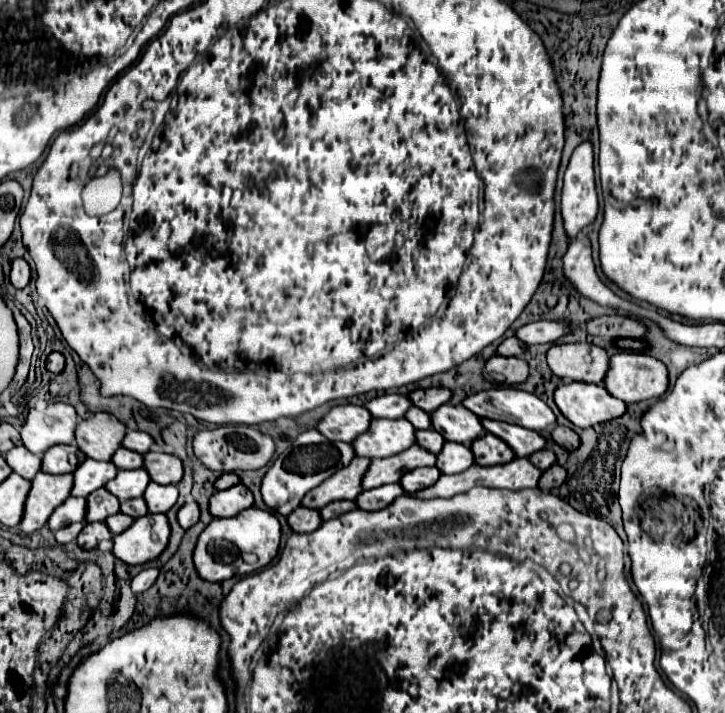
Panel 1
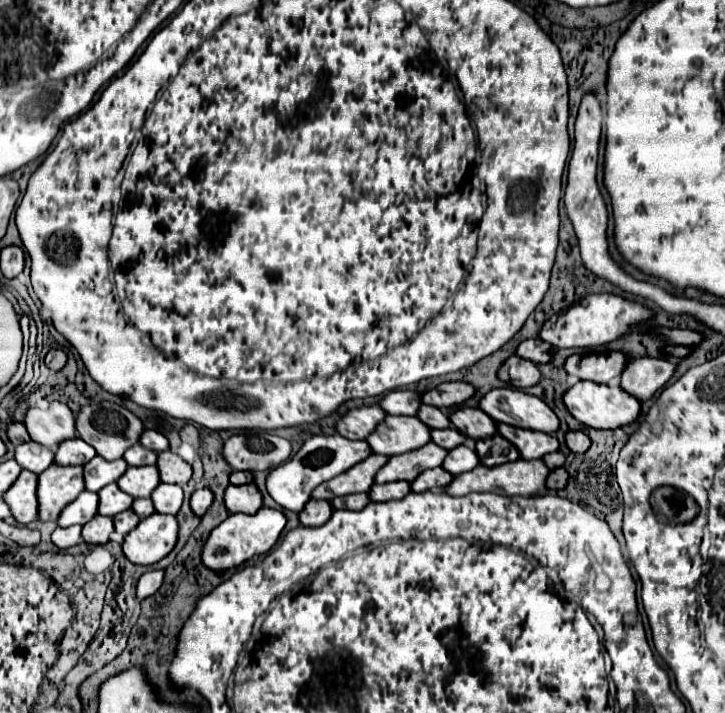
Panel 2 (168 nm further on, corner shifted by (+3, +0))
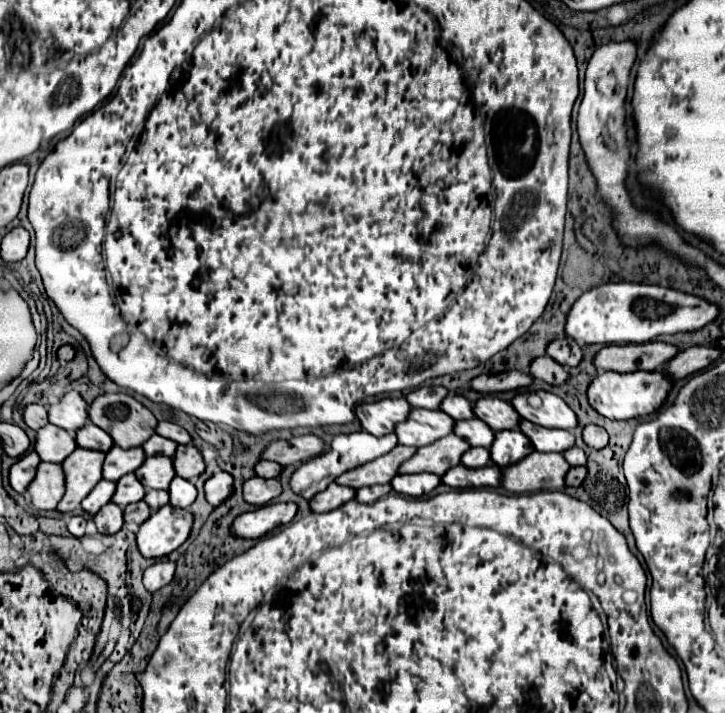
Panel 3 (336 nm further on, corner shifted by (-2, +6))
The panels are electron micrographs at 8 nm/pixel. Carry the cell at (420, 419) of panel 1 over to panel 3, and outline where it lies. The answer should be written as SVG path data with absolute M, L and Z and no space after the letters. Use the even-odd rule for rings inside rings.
M448 395L448 397L440 403L440 409L442 409L446 415L450 415L454 421L474 417L470 403L468 403L464 397L460 397L460 395Z

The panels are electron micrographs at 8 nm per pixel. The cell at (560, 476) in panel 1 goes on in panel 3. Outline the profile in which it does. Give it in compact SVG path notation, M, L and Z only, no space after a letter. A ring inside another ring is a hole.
M570 467L564 481L568 487L580 487L584 477L586 477L586 467Z

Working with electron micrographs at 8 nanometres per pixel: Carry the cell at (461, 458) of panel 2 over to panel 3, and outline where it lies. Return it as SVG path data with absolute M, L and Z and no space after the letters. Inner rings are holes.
M470 447L470 449L462 455L460 463L462 463L464 467L478 469L478 467L484 467L484 465L490 463L490 453L488 453L486 447Z

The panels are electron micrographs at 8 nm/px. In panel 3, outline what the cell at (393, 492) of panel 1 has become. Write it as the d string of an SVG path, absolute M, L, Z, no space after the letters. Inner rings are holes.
M416 473L416 475L396 475L390 485L396 493L408 497L420 497L430 493L440 483L440 477L434 473Z

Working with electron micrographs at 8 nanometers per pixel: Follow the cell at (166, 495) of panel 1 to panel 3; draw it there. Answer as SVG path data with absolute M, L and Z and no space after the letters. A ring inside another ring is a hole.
M176 477L170 483L168 493L170 493L170 505L180 507L180 509L188 509L196 499L196 487L182 477Z

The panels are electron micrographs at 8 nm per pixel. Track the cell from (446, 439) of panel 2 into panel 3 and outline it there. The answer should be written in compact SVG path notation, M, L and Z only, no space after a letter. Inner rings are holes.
M466 419L466 421L456 421L454 423L454 435L462 437L468 445L480 445L480 447L490 447L494 441L494 431L486 427L480 419Z

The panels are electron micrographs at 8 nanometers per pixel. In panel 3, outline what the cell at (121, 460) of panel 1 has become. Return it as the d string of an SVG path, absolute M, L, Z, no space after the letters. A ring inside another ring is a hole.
M152 435L146 443L142 443L142 449L146 455L166 455L172 457L176 451L176 443L170 439L164 439L160 435Z

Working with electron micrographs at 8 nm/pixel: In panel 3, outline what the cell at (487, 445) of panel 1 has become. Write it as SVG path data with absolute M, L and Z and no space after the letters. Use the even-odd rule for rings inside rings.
M518 429L498 431L494 435L494 443L490 447L492 461L496 465L500 465L500 467L506 467L510 463L516 463L516 461L520 461L522 457L526 457L532 451L534 451L532 443Z

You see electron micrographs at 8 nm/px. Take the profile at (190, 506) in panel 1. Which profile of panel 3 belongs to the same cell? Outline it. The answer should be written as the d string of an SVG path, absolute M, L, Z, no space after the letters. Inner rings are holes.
M218 471L216 475L212 475L206 483L204 483L204 493L206 493L206 501L212 507L218 507L232 491L232 475L226 471Z

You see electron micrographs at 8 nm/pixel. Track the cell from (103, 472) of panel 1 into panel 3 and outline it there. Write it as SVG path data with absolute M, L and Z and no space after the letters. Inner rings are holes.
M114 445L106 453L106 459L102 465L102 477L108 481L118 481L122 475L136 471L144 463L144 459L146 459L146 455L140 447L124 451L124 449Z

